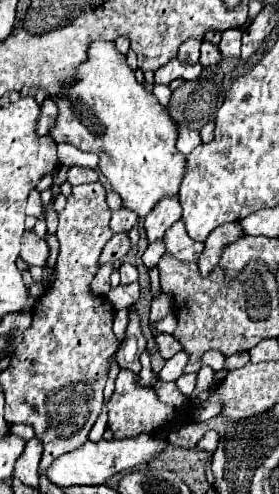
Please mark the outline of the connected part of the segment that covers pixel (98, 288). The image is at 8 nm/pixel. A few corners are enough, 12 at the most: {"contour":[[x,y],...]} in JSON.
{"contour":[[102,266],[90,284],[94,296],[110,292],[112,266]]}

